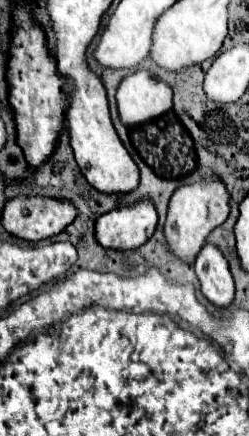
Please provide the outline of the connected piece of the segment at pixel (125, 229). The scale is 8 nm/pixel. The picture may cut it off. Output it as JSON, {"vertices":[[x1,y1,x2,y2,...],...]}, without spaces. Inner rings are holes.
{"vertices":[[139,200,133,206,125,206,97,218,95,236,103,248,125,252,143,246,153,236,155,224,155,208,149,200]]}

